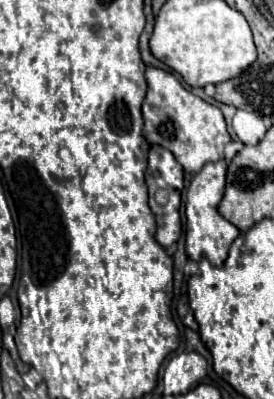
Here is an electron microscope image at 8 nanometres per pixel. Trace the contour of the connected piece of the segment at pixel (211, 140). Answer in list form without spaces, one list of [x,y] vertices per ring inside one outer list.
[[[146,67],[146,81],[148,81],[148,93],[142,105],[142,115],[144,115],[142,135],[148,141],[148,145],[160,145],[172,151],[178,163],[184,167],[184,171],[192,175],[198,173],[202,165],[222,159],[224,145],[230,141],[222,111],[206,103],[204,99],[196,97],[194,93],[186,91],[170,71],[158,67]]]

